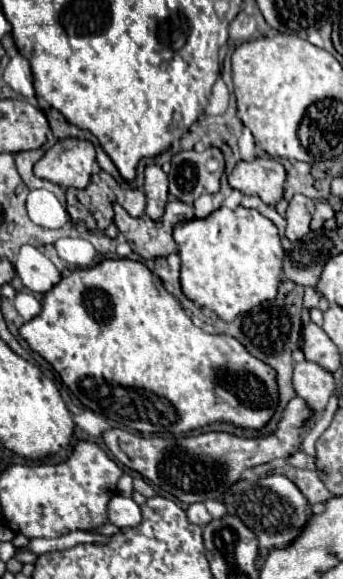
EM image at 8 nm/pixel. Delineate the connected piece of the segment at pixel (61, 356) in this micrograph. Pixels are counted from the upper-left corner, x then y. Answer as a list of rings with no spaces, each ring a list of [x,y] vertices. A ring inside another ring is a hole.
[[[107,258],[99,264],[95,264],[93,268],[77,268],[77,270],[67,272],[61,278],[61,282],[57,286],[53,286],[53,290],[49,290],[49,294],[45,294],[43,310],[33,320],[25,322],[19,328],[19,334],[27,340],[31,350],[41,354],[61,374],[63,382],[81,400],[83,406],[91,408],[97,416],[103,416],[109,422],[121,424],[125,428],[133,428],[141,434],[183,434],[183,432],[189,432],[189,430],[195,430],[195,428],[201,428],[207,424],[215,424],[215,422],[227,422],[231,426],[245,428],[245,430],[261,430],[263,426],[267,426],[267,422],[273,416],[273,410],[279,404],[277,372],[269,364],[251,356],[237,338],[225,336],[225,334],[207,334],[201,328],[197,328],[191,322],[191,316],[173,298],[173,294],[169,294],[163,288],[159,276],[155,276],[143,262],[135,262],[135,260],[127,260],[127,258]]]

